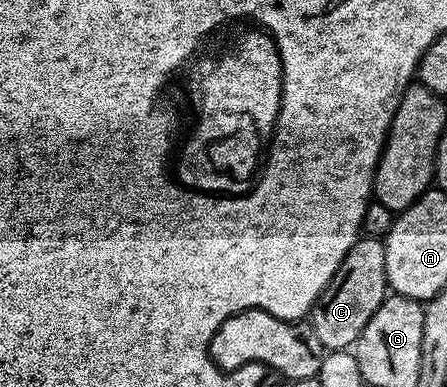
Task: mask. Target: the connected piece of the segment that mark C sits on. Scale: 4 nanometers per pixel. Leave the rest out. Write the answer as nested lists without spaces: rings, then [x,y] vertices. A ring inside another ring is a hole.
[[[368,236],[358,238],[351,252],[343,256],[343,264],[339,264],[335,276],[331,276],[327,288],[323,288],[311,311],[311,325],[315,328],[315,336],[319,336],[326,351],[349,350],[363,328],[367,328],[367,320],[371,320],[379,304],[383,304],[388,290],[384,241]]]

